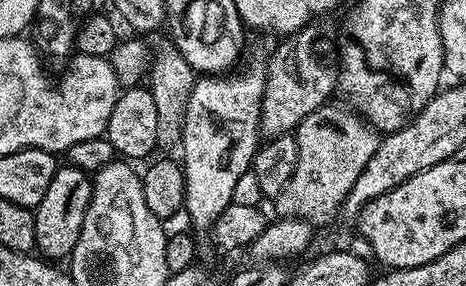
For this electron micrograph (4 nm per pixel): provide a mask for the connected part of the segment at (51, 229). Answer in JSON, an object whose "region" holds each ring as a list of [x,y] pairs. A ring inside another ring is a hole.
{"region":[[[67,163],[61,164],[54,179],[50,179],[50,187],[46,187],[46,195],[42,195],[42,203],[38,203],[34,210],[36,249],[45,258],[56,263],[60,263],[63,257],[64,260],[71,258],[78,243],[78,235],[82,235],[82,223],[86,223],[86,211],[91,198],[92,177],[89,173]]]}

